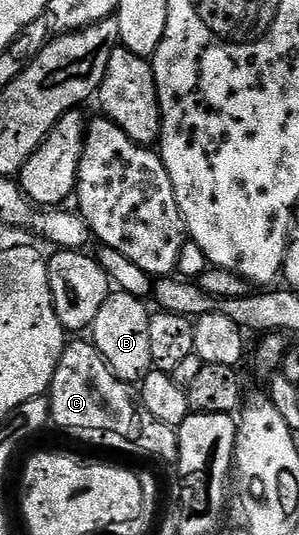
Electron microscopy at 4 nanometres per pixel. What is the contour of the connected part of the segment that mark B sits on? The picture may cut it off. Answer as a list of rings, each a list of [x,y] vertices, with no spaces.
[[[119,289],[113,290],[107,301],[98,309],[90,328],[91,342],[108,363],[108,368],[125,383],[139,384],[153,370],[150,357],[150,311],[147,311],[145,300],[134,297]]]

